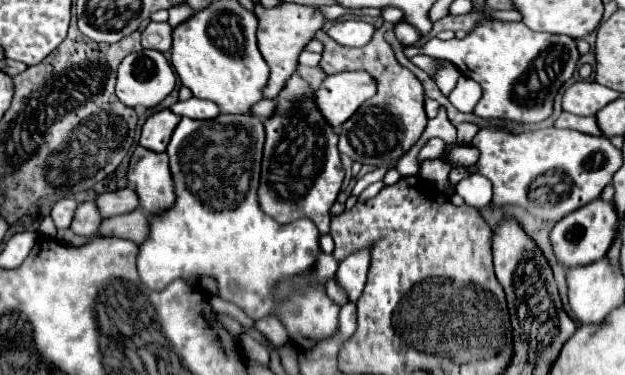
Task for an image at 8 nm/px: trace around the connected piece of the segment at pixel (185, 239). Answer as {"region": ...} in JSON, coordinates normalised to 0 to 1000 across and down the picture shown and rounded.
{"region":[[[352,304],[342,320],[288,320],[266,395],[272,416],[275,480],[282,491],[282,549],[269,555],[269,565],[250,565],[250,576],[237,576],[240,624],[237,640],[221,656],[221,731],[240,773],[262,773],[272,752],[285,741],[320,741],[326,731],[342,736],[352,763],[352,795],[384,816],[403,853],[416,853],[422,843],[432,843],[435,832],[445,832],[464,909],[475,928],[494,936],[510,909],[534,891],[544,821],[525,795],[515,763],[499,763],[486,784],[474,784],[448,816],[438,811],[435,768],[442,763],[442,752],[448,741],[467,741],[493,725],[502,709],[506,683],[512,677],[512,656],[509,608],[506,597],[499,597],[499,587],[483,581],[467,597],[448,597],[429,571],[416,565],[410,501],[416,496],[419,395],[422,331],[406,304]]]}

